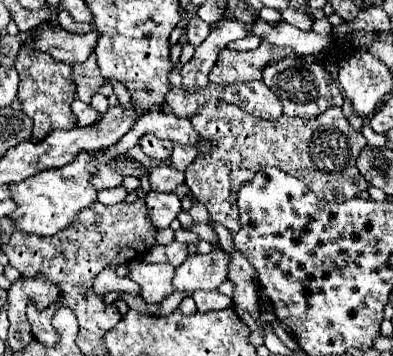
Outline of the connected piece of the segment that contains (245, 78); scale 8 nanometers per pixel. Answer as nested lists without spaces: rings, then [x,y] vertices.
[[[263,40],[257,50],[251,52],[219,52],[217,64],[209,72],[209,80],[219,86],[227,86],[233,82],[249,82],[261,80],[261,72],[265,64],[275,64],[281,58],[299,58],[291,52],[291,48],[275,48]]]

